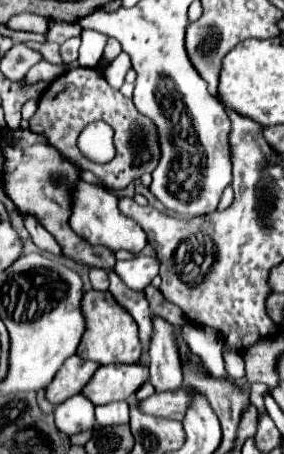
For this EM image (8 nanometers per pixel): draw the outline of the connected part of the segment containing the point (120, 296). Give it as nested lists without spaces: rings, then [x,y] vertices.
[[[109,271],[109,281],[111,281],[111,287],[109,287],[111,295],[135,319],[135,323],[139,325],[141,345],[143,345],[143,349],[147,349],[151,343],[151,335],[153,335],[153,317],[151,317],[149,303],[145,299],[143,291],[129,291],[121,283],[121,279],[117,279],[117,275],[113,275],[113,271]]]

